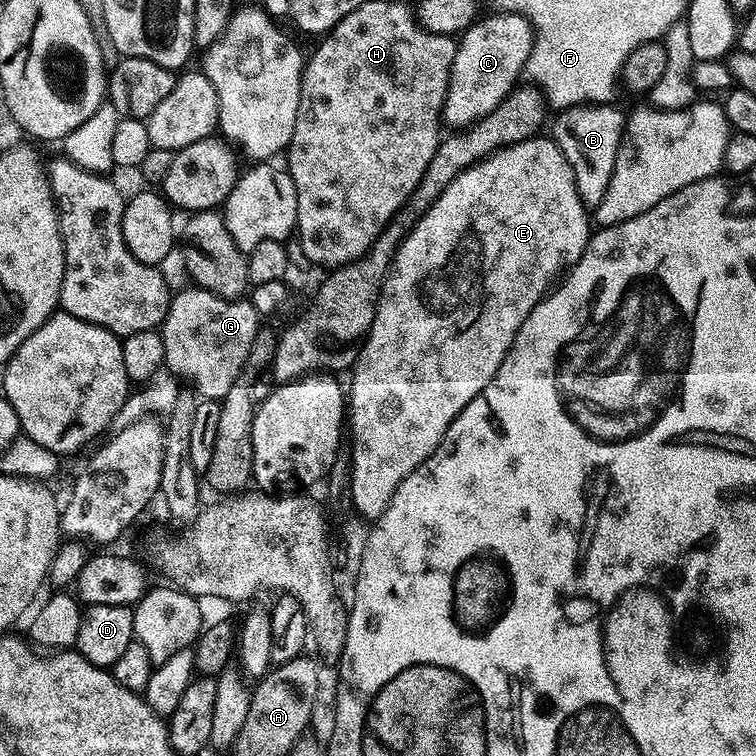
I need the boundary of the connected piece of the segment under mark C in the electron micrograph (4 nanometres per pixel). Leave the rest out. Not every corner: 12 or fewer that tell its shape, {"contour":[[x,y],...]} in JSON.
{"contour":[[481,15],[459,37],[442,120],[463,130],[517,87],[532,24]]}

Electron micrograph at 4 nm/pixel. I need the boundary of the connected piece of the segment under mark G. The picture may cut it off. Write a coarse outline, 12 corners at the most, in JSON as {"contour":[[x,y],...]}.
{"contour":[[173,295],[164,368],[203,399],[234,386],[262,317],[251,299]]}

